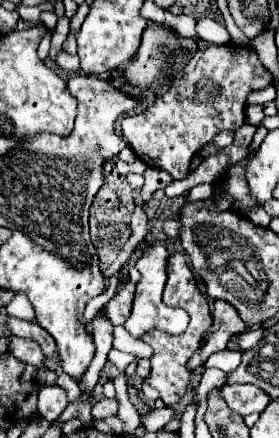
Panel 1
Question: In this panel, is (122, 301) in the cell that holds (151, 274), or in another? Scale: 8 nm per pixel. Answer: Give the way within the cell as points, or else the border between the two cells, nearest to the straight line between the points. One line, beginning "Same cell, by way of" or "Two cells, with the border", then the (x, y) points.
Two cells, with the border (123, 325), (128, 320), (128, 317), (131, 315), (133, 300), (135, 297), (135, 286)

